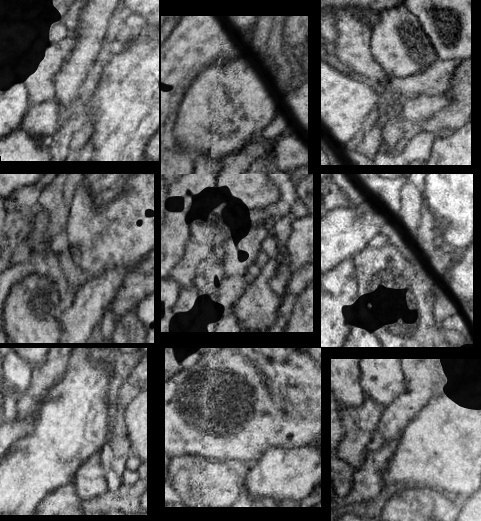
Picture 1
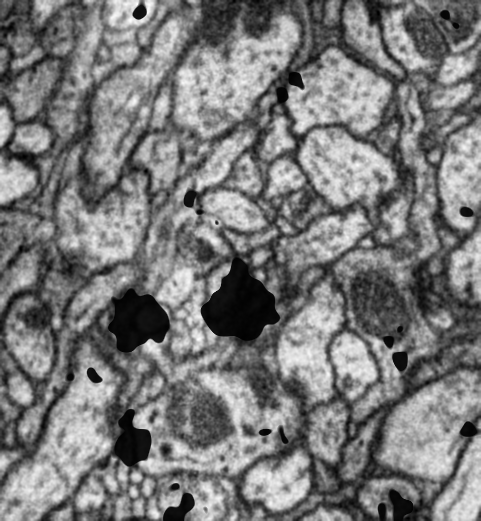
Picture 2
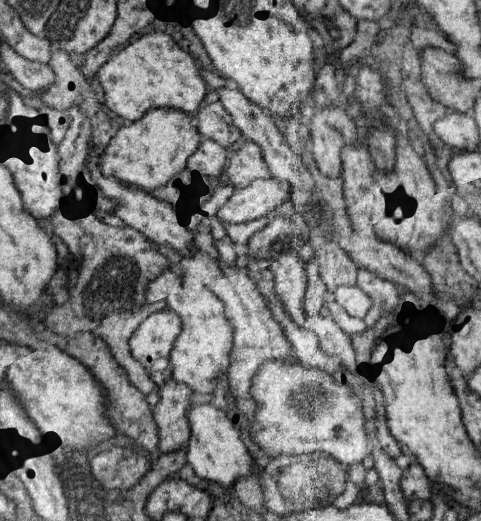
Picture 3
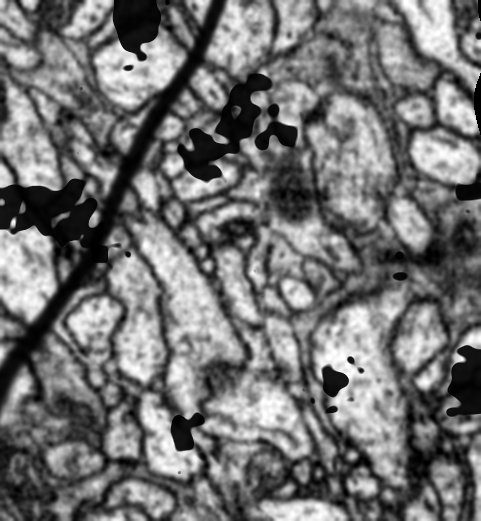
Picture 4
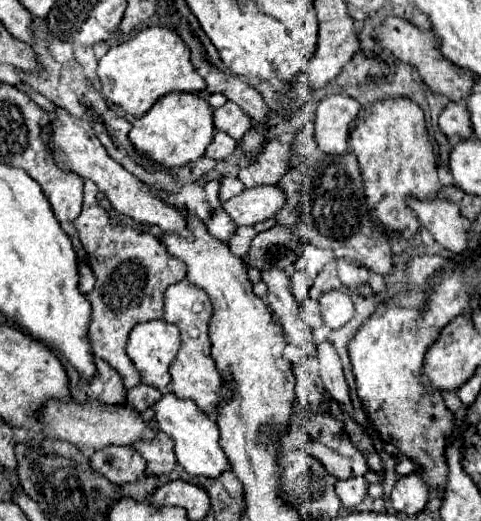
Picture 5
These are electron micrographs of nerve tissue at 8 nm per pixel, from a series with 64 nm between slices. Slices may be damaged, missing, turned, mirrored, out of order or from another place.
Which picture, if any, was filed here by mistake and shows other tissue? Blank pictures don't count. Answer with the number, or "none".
none

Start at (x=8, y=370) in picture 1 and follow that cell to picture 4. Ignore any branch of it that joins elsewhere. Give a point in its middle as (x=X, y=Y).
(x=429, y=380)

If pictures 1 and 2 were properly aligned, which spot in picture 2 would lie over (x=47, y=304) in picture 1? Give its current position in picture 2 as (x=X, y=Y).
(x=41, y=313)

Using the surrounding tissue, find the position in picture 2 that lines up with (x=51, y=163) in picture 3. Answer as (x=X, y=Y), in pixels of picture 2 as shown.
(x=440, y=181)

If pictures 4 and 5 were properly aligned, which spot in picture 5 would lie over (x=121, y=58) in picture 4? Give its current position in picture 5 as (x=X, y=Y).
(x=132, y=65)

